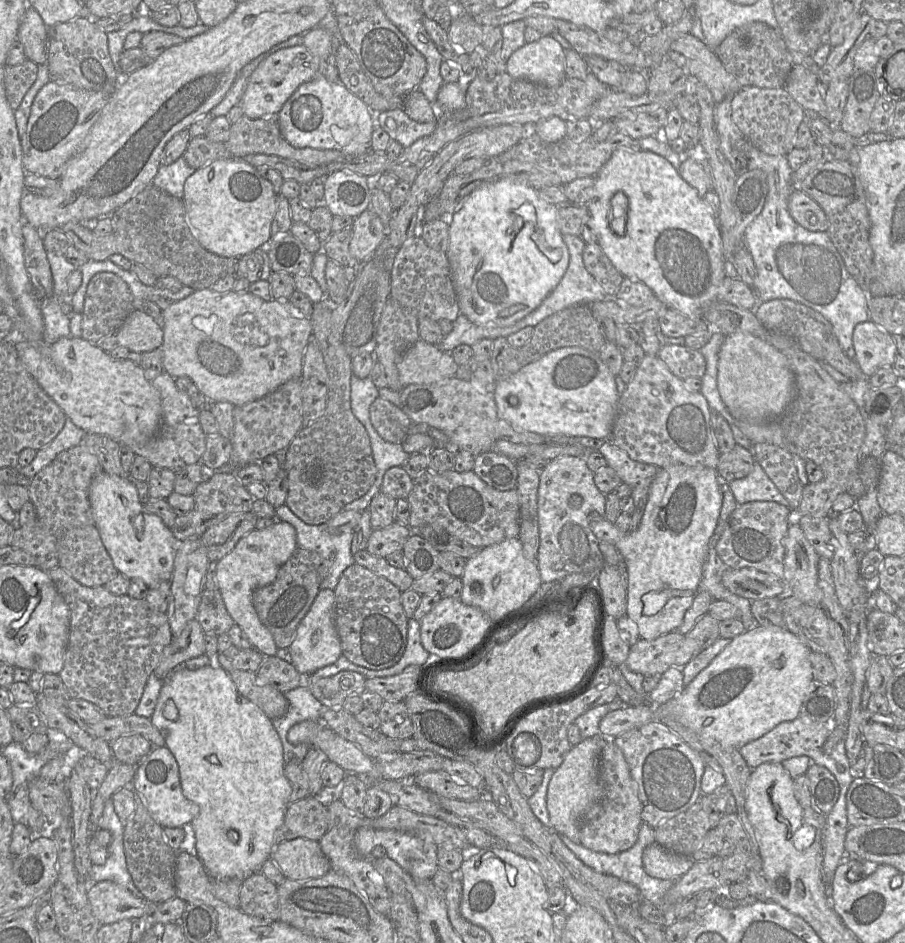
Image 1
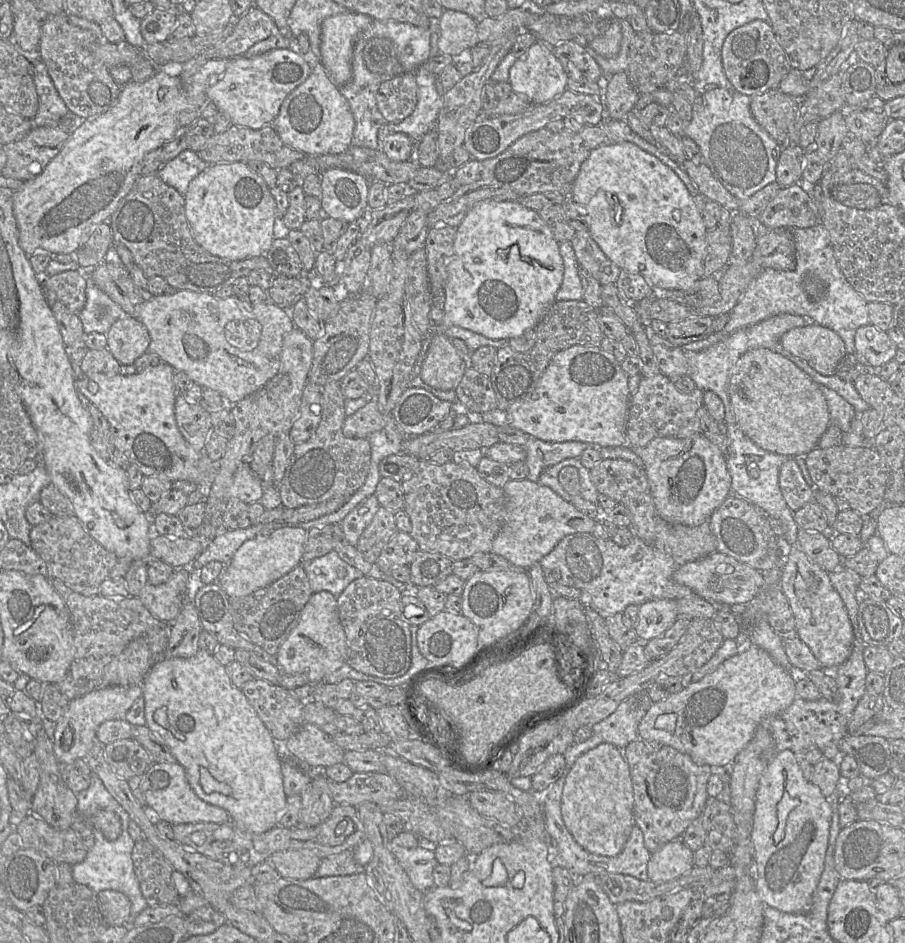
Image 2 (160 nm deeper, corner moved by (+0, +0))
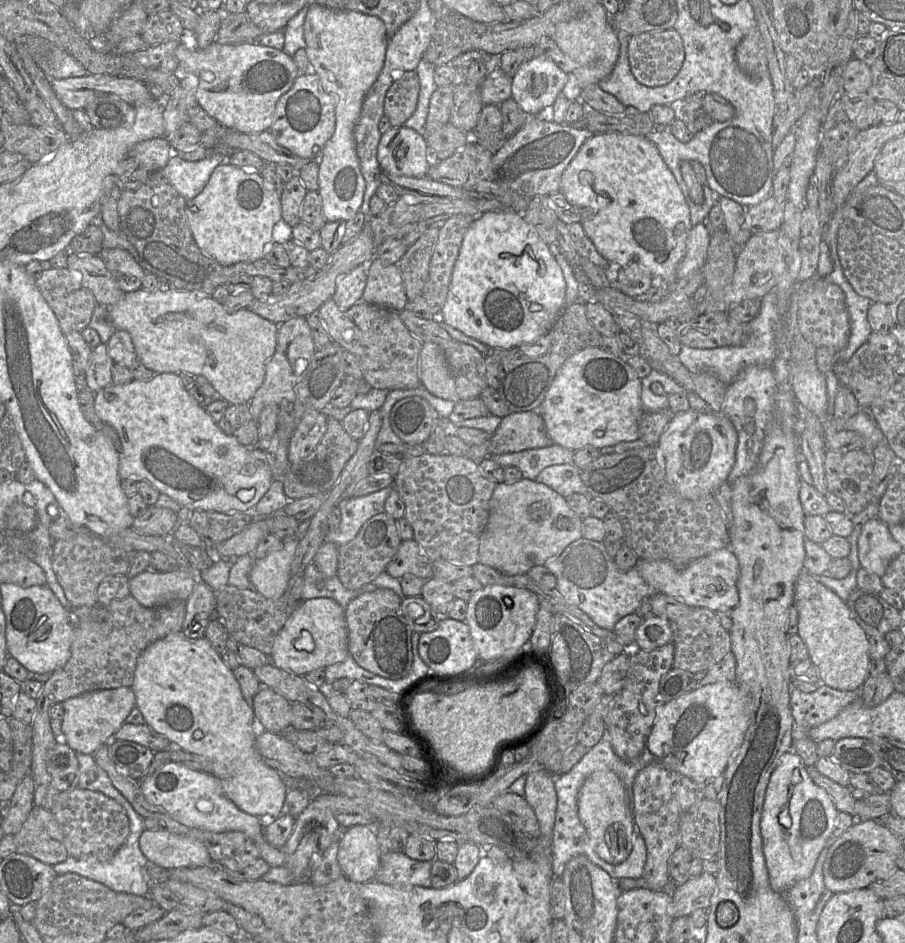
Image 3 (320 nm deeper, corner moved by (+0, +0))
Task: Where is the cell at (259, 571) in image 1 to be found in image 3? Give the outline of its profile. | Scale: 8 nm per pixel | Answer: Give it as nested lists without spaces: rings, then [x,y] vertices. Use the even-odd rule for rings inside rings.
[[[297,537],[283,540],[283,548],[256,559],[250,570],[250,581],[254,590],[266,598],[282,597],[291,578],[291,564],[299,543]]]

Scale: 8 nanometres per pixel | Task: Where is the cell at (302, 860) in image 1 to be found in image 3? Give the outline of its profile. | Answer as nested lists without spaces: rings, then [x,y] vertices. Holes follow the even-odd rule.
[[[170,761],[151,776],[142,778],[140,788],[149,803],[163,808],[181,824],[215,833],[240,831],[254,842],[260,858],[270,867],[285,866],[286,857],[283,850],[267,843],[259,817],[243,812],[229,800],[223,792],[221,781],[212,774],[195,771]]]

